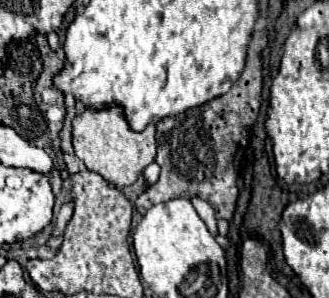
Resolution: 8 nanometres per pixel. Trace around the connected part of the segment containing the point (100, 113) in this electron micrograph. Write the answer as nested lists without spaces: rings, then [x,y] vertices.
[[[109,105],[97,111],[85,109],[73,119],[73,147],[75,155],[89,171],[97,171],[115,187],[131,185],[143,169],[155,161],[155,125],[147,125],[143,133],[137,133],[131,129],[119,105]]]

